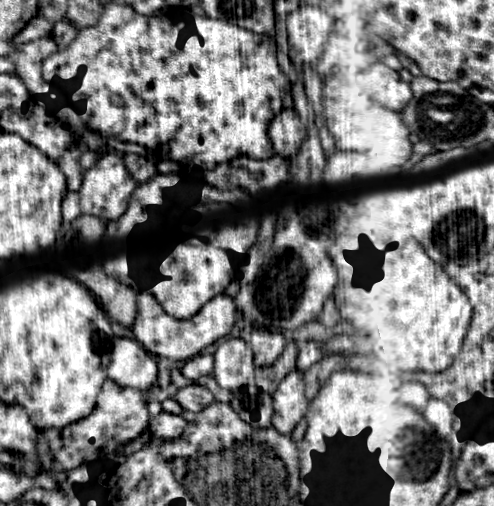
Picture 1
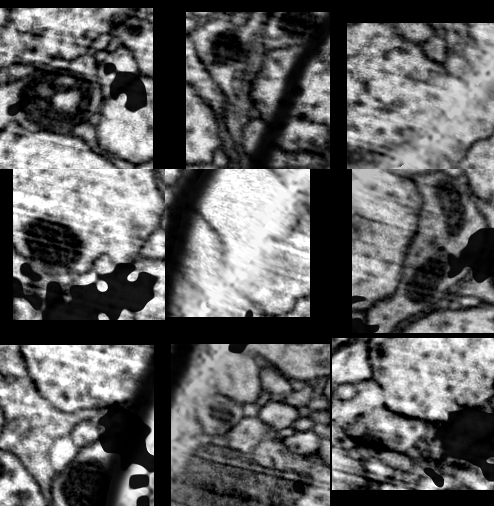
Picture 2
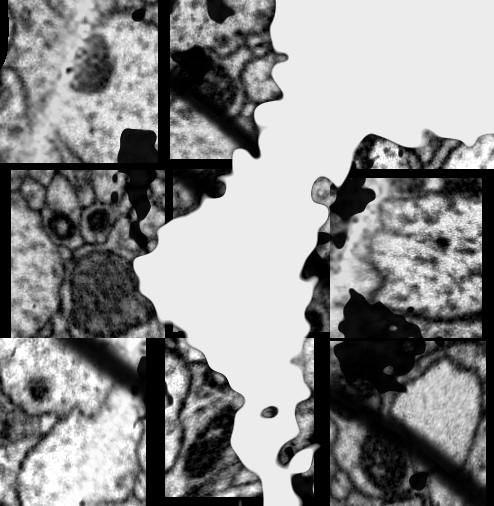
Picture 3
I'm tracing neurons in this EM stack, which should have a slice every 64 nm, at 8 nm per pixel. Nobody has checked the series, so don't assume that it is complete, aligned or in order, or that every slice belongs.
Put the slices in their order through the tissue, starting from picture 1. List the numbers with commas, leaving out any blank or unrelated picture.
1, 2, 3

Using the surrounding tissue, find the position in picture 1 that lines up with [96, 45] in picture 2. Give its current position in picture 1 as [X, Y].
[410, 63]

